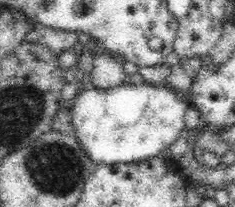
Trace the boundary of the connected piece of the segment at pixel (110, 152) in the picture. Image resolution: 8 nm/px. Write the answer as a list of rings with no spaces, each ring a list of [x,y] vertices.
[[[143,81],[122,83],[110,88],[94,88],[88,84],[74,97],[74,106],[70,108],[70,118],[79,144],[84,153],[96,166],[110,166],[119,163],[138,163],[158,156],[185,134],[184,116],[186,109],[192,106],[180,93],[164,85],[152,85]]]

